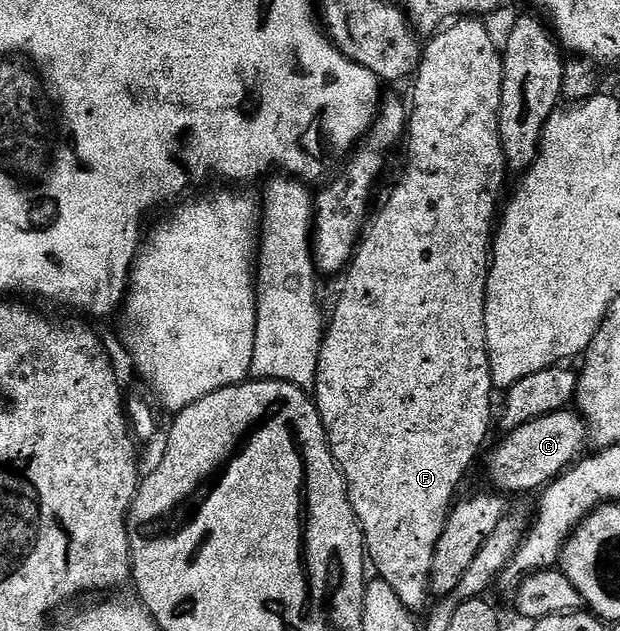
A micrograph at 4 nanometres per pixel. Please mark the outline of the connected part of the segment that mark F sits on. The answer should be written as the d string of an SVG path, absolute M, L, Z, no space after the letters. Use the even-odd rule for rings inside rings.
M479 18L456 19L440 28L426 41L422 49L417 75L413 80L415 97L409 100L409 135L405 140L407 169L404 170L399 185L392 190L391 197L384 202L383 209L374 213L342 277L343 293L335 304L335 313L332 316L330 313L329 316L329 327L319 351L319 365L313 389L313 399L327 431L327 444L344 480L347 481L347 497L351 500L351 508L355 511L359 526L363 530L363 543L370 563L374 571L375 568L379 571L376 572L378 579L389 582L397 598L401 598L403 605L413 614L419 614L423 607L428 607L433 554L437 550L437 542L456 503L455 491L458 490L459 483L466 478L467 471L470 470L475 455L482 450L483 443L487 440L487 431L491 428L493 385L485 338L485 294L489 249L493 243L493 225L496 223L497 209L500 207L499 191L503 188L503 178L508 176L509 169L499 137L503 53L500 45L495 45L490 30L483 23Z

